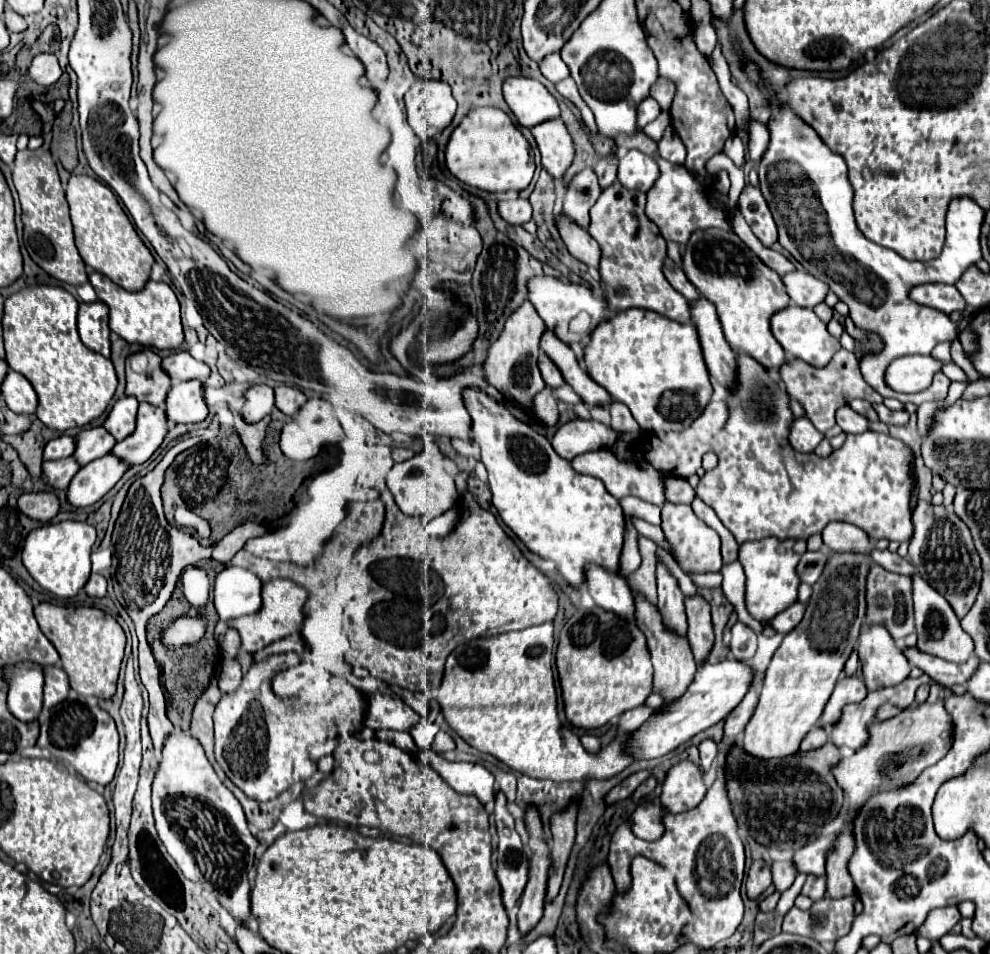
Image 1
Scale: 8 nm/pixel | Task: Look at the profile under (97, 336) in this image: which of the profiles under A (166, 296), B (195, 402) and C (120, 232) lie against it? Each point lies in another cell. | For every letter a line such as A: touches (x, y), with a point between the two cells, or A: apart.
A: touches (108, 311)
B: apart
C: apart

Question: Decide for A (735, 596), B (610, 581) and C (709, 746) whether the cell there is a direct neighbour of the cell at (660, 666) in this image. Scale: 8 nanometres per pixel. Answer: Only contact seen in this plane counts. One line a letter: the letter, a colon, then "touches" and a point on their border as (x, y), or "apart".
A: apart
B: touches (635, 607)
C: apart

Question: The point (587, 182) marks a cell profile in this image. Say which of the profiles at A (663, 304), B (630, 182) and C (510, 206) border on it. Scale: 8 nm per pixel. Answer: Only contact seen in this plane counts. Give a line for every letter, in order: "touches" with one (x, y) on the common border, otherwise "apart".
A: touches (592, 206)
B: apart
C: apart

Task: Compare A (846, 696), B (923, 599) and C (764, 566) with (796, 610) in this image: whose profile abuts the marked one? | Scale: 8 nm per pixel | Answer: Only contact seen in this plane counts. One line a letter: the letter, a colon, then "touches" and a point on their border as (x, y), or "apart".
A: apart
B: apart
C: touches (781, 611)

